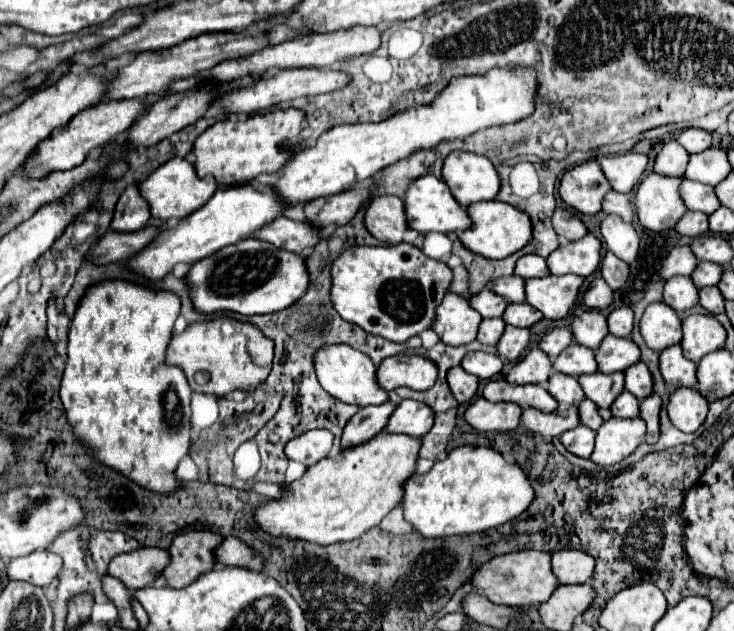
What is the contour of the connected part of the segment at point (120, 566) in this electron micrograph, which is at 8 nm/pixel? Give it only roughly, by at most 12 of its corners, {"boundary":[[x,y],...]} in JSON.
{"boundary":[[139,548],[119,554],[109,576],[127,588],[151,586],[169,552]]}

